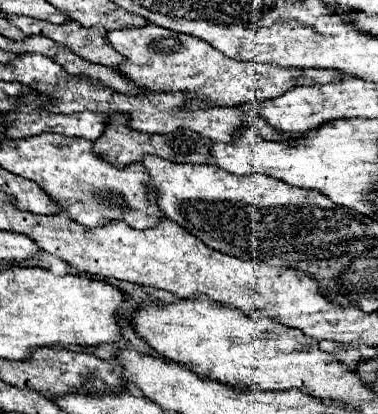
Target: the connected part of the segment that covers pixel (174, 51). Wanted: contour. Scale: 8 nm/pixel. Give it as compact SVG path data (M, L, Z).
M149 24L145 28L123 28L107 32L109 42L127 60L119 66L127 78L135 84L155 92L187 92L193 104L219 104L219 106L243 106L249 102L267 102L279 98L283 92L295 86L329 84L343 78L341 72L333 70L297 70L281 66L263 66L257 62L239 62L223 52L217 52L209 42L185 36L181 32L165 30Z

